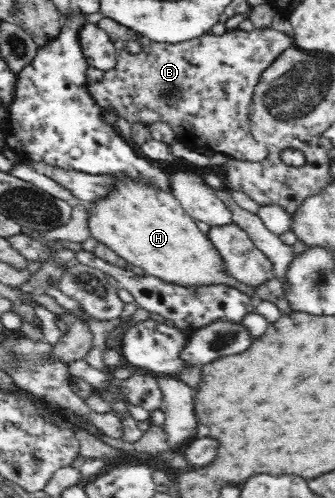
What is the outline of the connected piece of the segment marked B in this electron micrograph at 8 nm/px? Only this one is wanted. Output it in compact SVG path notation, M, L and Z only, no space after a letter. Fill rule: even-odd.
M101 18L97 25L110 36L117 53L115 68L105 72L101 81L90 81L91 95L106 112L116 112L131 124L140 122L147 127L151 123L165 121L173 127L178 142L193 150L223 153L246 164L267 156L266 146L250 134L248 112L255 85L263 70L284 48L295 46L289 35L271 27L249 32L237 28L227 30L220 36L209 32L191 40L171 44L152 41L111 18ZM133 40L141 44L141 52L137 54L131 54L127 50L127 44Z

